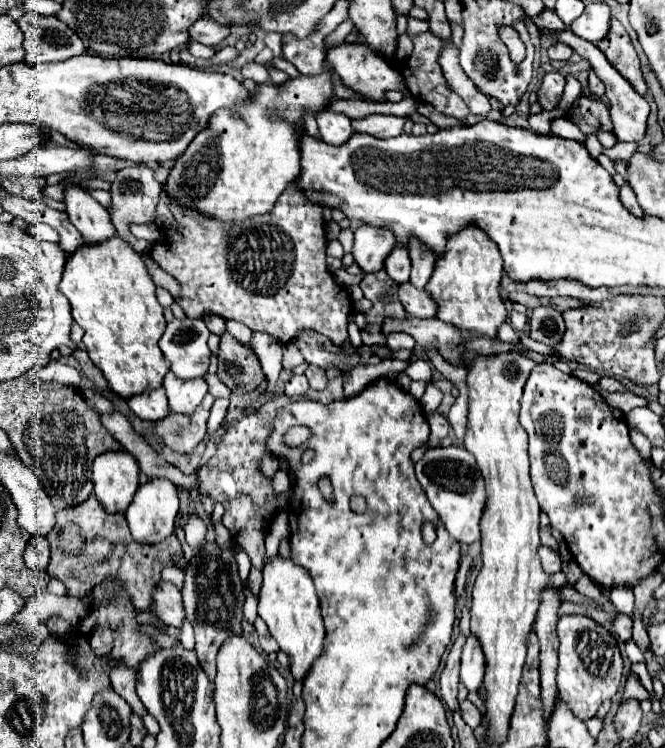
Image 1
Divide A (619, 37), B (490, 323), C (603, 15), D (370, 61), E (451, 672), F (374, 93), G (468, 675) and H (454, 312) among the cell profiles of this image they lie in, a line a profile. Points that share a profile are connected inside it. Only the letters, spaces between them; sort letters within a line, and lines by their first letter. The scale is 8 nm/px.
A
B H
C
D F
E
G

